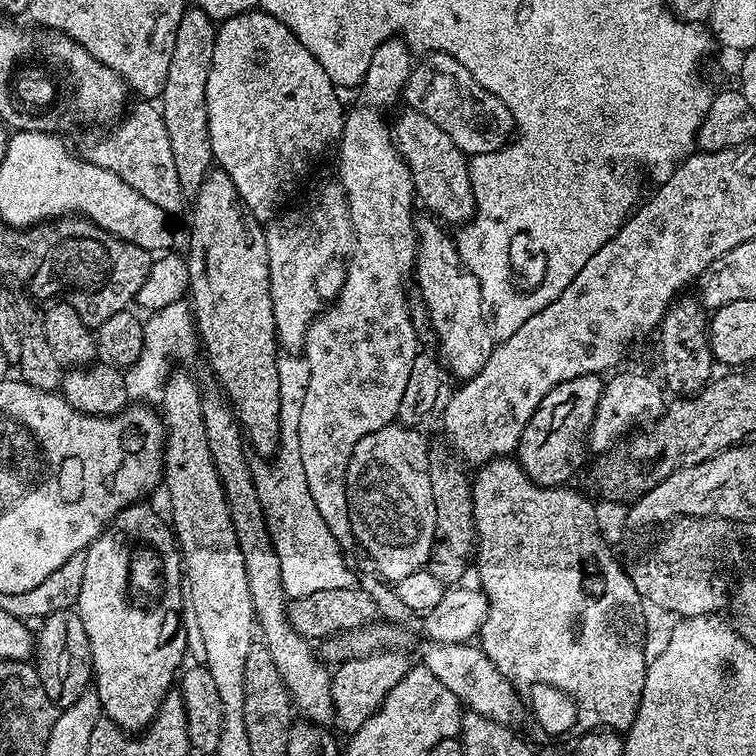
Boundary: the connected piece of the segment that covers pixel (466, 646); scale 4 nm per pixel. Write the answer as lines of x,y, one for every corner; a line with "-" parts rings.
428,642
425,645
423,667
428,668
430,674
434,674
434,678
438,678
442,686
446,686
446,690
453,692
461,705
469,711
497,720
500,724
513,723
512,711
516,708
516,700
518,701
517,689
512,681
501,674
498,666
494,666
494,662
486,658
486,654
479,646
472,642
458,644

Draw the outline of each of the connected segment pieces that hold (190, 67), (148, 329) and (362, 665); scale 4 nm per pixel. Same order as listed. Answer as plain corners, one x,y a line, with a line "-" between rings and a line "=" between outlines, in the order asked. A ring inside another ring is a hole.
185,7
178,22
178,34
174,38
174,58
170,58
164,93
158,98
160,117
166,122
166,134
170,134
170,151
174,154
174,166
178,169
178,182
186,194
198,191
214,164
204,103
216,30
217,25
202,9
=
183,299
172,305
153,311
144,320
144,345
138,358
124,372
126,394
129,401
148,402
164,387
164,381
170,371
171,360
188,360
198,352
198,334
192,309
=
397,650
353,656
352,659
345,659
337,672
335,670
331,673
334,724
337,724
344,734
355,732
372,712
377,712
386,694
408,673
410,661
403,654
403,651

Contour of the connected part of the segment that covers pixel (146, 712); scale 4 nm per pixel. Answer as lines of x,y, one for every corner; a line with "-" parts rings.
148,502
128,505
83,553
82,586
78,586
74,605
82,630
86,630
92,655
94,691
100,699
103,715
125,730
139,729
155,717
160,701
171,685
168,683
177,679
178,669
186,657
181,612
182,565
178,548
158,548
166,562
166,580
160,582
166,584
166,588
136,590
138,610
130,610
124,600
124,576
128,566
126,546
138,534
142,540
154,544
166,544
174,535
169,521
165,517
163,520

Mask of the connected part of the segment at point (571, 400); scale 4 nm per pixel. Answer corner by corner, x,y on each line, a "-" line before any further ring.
595,372
570,378
554,386
554,390
542,398
538,410
534,410
526,430
522,430
514,456
525,474
538,486
558,488
567,485
571,481
568,479
583,466
588,431
594,422
604,386
605,381

